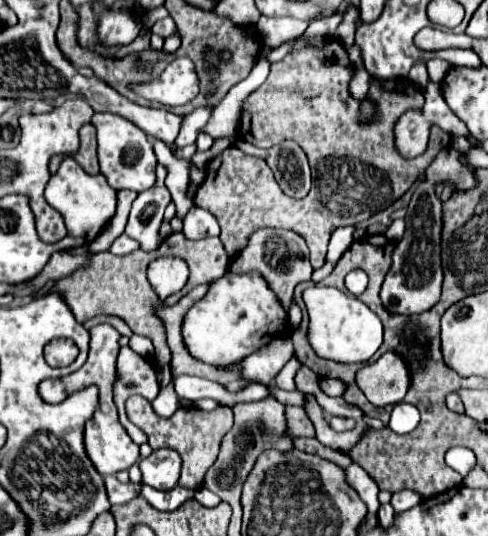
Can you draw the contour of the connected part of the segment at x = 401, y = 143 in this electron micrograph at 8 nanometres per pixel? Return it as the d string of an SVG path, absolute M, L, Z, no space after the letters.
M428 82L428 86L424 88L424 106L420 110L408 110L402 120L396 122L394 126L394 134L396 134L396 148L399 153L405 158L414 158L426 150L430 136L430 128L432 126L440 126L444 132L452 134L452 136L470 136L466 124L448 108L444 96L442 96L442 86L436 82Z

